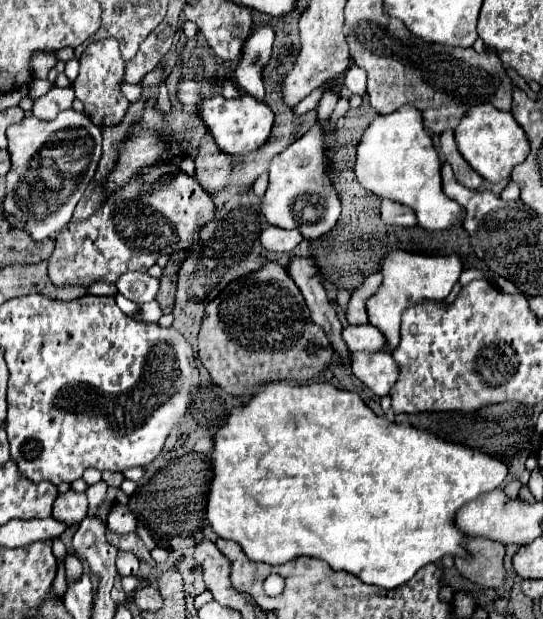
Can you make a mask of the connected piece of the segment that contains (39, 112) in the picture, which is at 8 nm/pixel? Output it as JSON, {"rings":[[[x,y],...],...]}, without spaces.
{"rings":[[[52,87],[46,95],[34,99],[34,107],[32,113],[38,119],[54,119],[54,115],[58,115],[58,111],[70,109],[74,101],[74,91],[72,87],[60,89],[60,87]]]}

